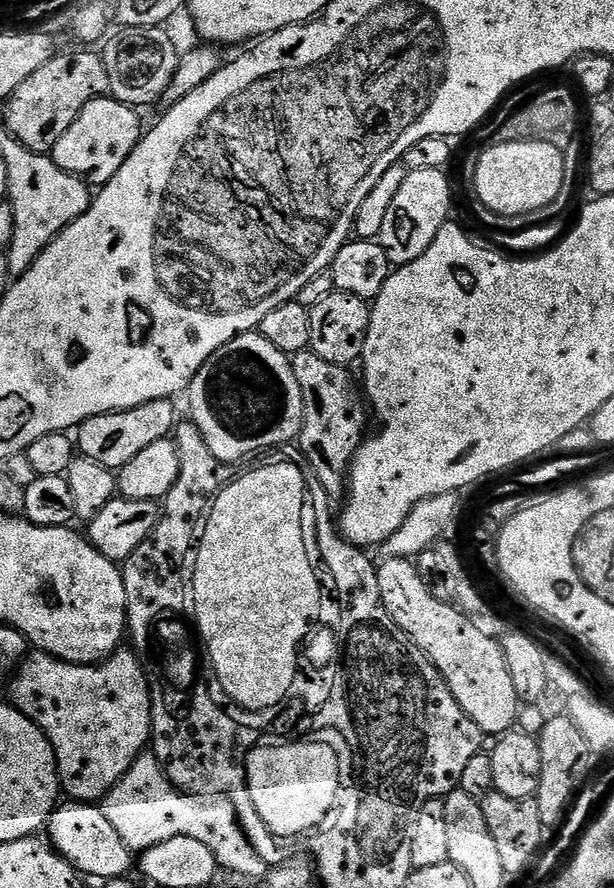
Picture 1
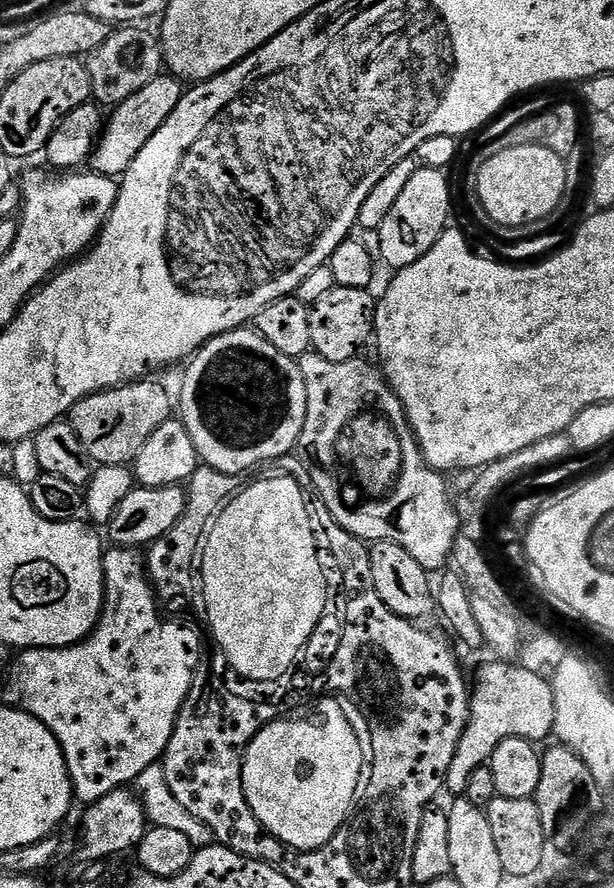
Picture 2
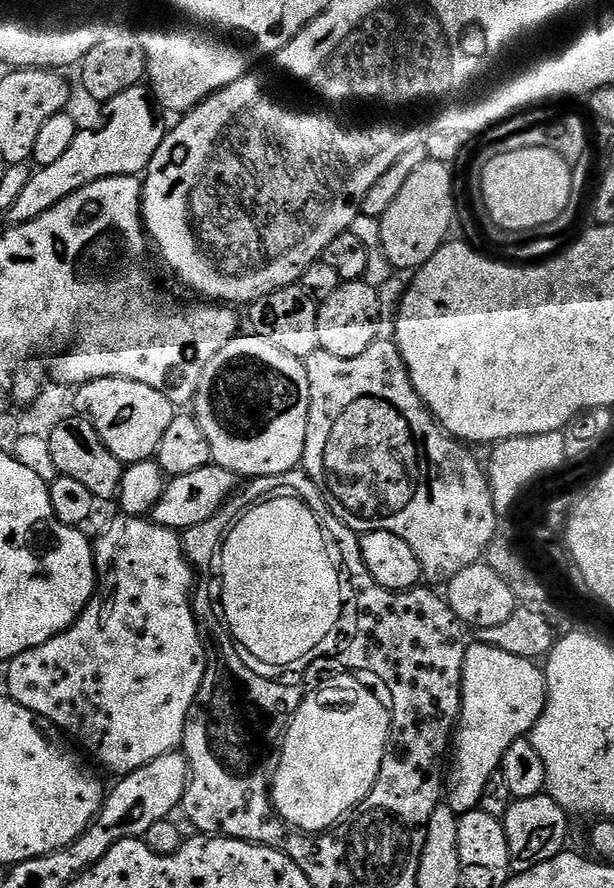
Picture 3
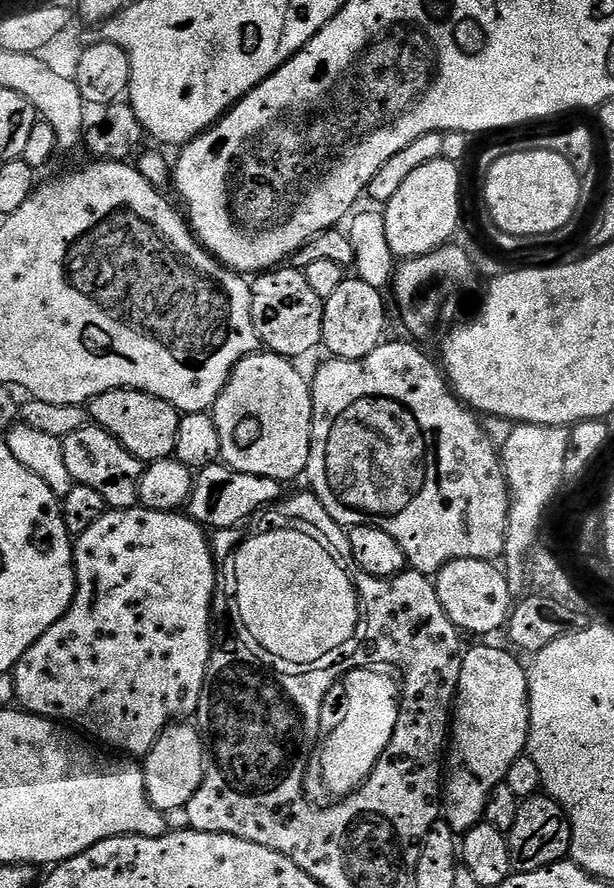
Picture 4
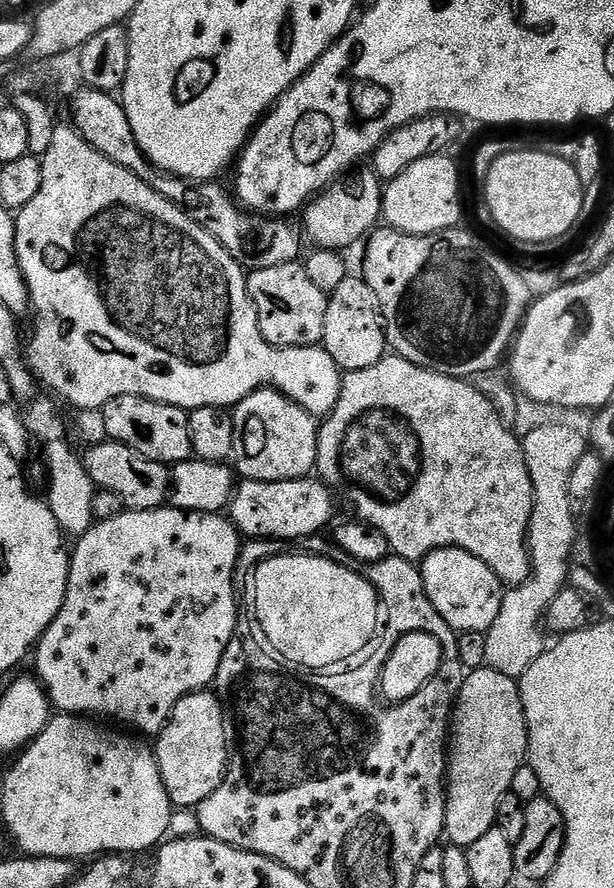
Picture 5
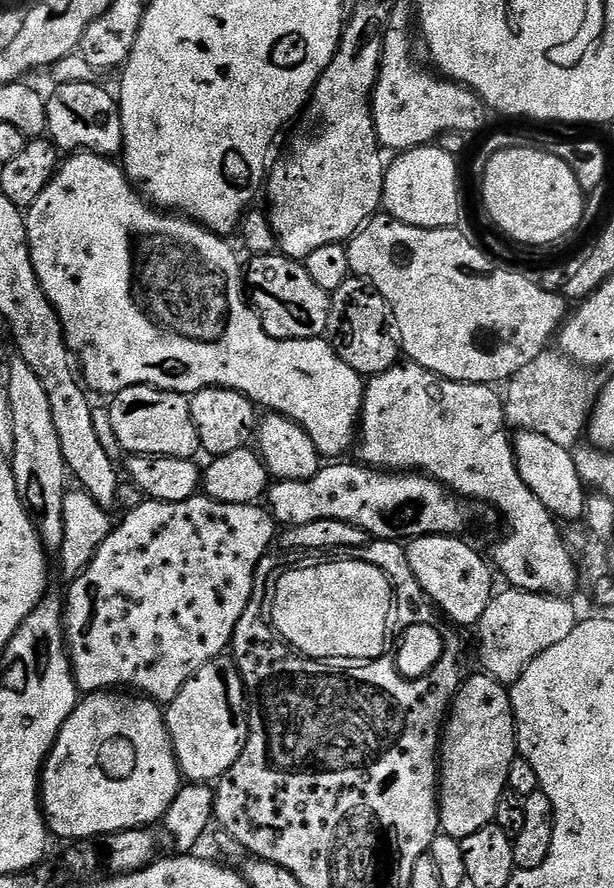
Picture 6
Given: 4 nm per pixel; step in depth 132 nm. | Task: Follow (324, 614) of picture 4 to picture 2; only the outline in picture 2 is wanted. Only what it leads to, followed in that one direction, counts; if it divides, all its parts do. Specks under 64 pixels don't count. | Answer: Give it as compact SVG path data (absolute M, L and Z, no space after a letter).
M288 474L261 478L258 487L245 493L228 508L215 529L207 556L208 602L212 616L207 627L214 627L232 663L246 674L278 676L288 668L296 652L312 632L318 616L330 604L330 581L326 568L316 568L316 552L312 552L312 532L308 532L308 516L304 516L304 500L296 492L296 484L288 484Z

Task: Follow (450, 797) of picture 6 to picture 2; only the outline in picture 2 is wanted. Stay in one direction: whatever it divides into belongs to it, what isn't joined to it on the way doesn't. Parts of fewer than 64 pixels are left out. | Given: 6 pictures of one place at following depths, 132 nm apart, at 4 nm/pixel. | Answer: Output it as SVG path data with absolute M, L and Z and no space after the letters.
M520 662L488 664L480 672L470 692L468 726L458 742L454 762L450 762L447 791L456 798L463 797L470 786L470 774L485 767L494 750L506 738L522 738L541 742L553 735L556 726L552 685L543 676L531 673Z

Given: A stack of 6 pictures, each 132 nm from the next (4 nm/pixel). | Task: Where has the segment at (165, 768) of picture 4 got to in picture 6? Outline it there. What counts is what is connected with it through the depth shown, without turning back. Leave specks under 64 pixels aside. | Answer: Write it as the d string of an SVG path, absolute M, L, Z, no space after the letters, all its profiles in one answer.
M221 658L202 666L166 705L166 719L181 777L193 784L219 781L238 762L248 737L248 705L236 661Z

